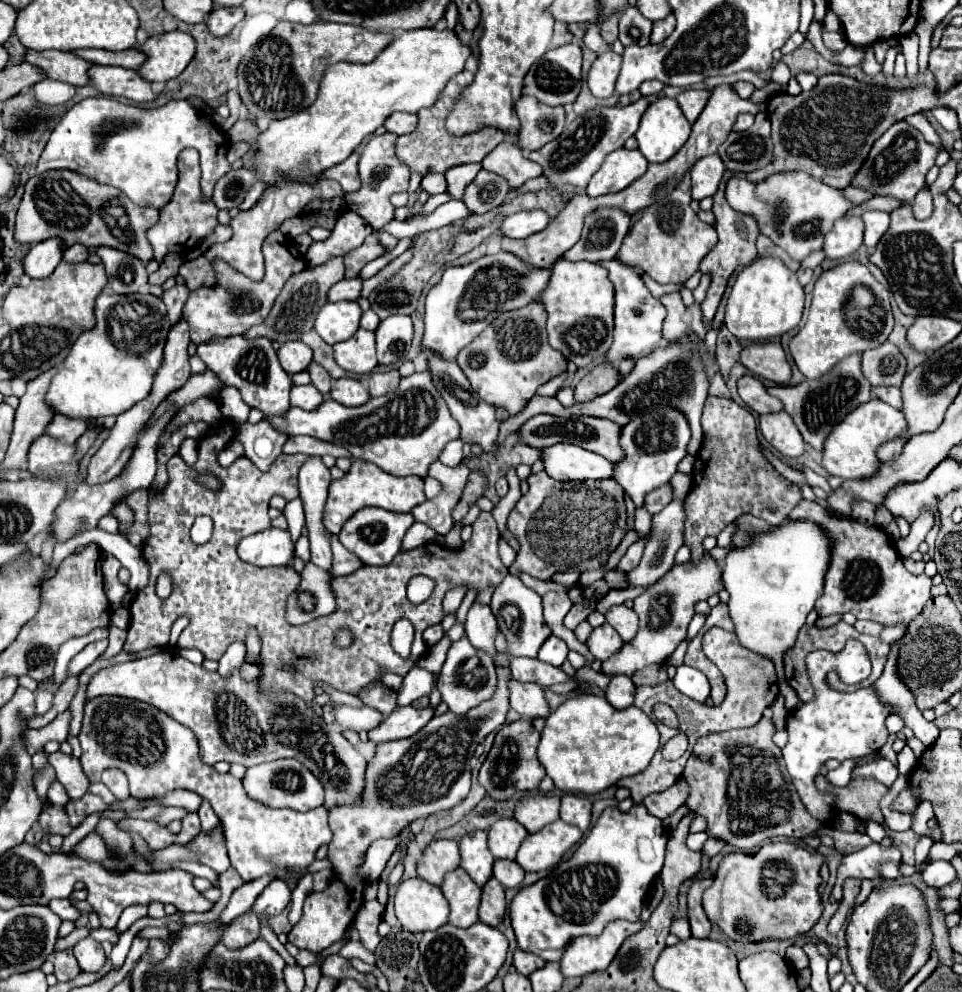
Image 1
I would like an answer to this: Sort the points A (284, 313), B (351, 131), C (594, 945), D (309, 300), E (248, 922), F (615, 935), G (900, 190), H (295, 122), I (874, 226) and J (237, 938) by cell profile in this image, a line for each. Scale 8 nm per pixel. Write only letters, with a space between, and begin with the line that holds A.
A D
B H
C F
E J
G
I

